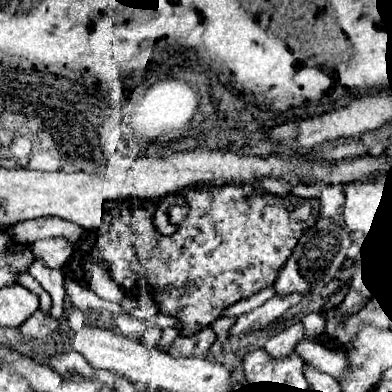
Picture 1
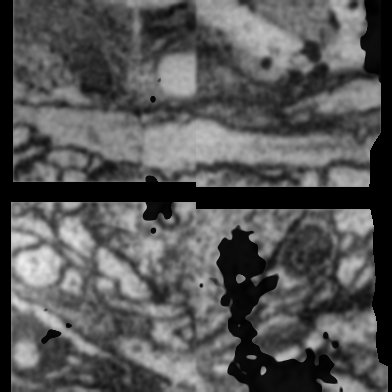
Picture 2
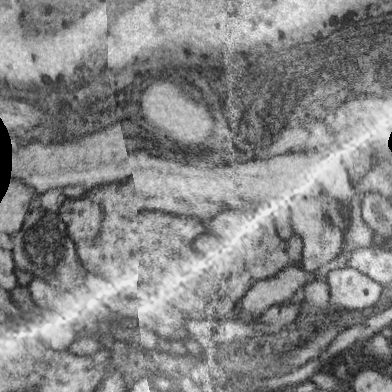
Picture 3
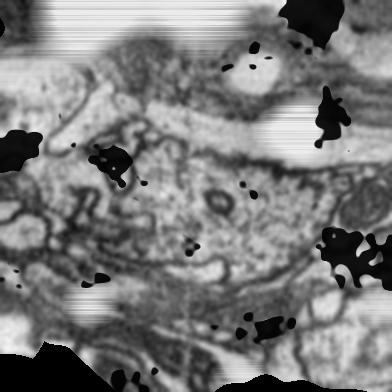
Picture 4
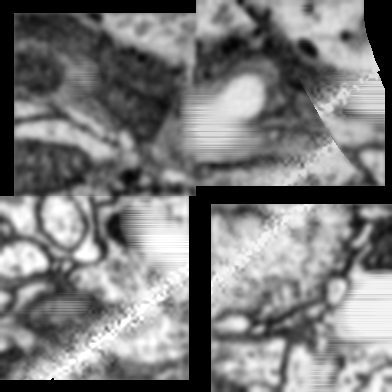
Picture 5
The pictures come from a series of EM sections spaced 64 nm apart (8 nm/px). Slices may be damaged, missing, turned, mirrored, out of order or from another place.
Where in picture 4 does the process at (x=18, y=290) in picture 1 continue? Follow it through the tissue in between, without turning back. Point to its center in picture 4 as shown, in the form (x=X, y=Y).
(x=26, y=232)

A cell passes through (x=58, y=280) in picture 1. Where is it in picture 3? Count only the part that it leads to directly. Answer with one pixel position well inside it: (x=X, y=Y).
(x=321, y=229)

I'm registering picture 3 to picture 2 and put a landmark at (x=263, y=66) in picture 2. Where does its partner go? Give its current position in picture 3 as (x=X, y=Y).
(x=83, y=73)

